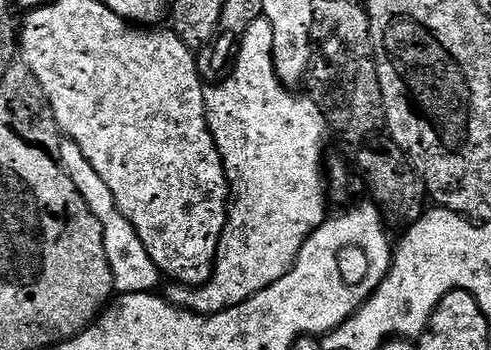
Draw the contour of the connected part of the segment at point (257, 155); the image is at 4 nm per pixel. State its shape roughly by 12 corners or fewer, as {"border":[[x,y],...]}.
{"border":[[272,26],[206,88],[232,203],[214,273],[171,304],[240,306],[327,219],[328,125],[280,82]]}

